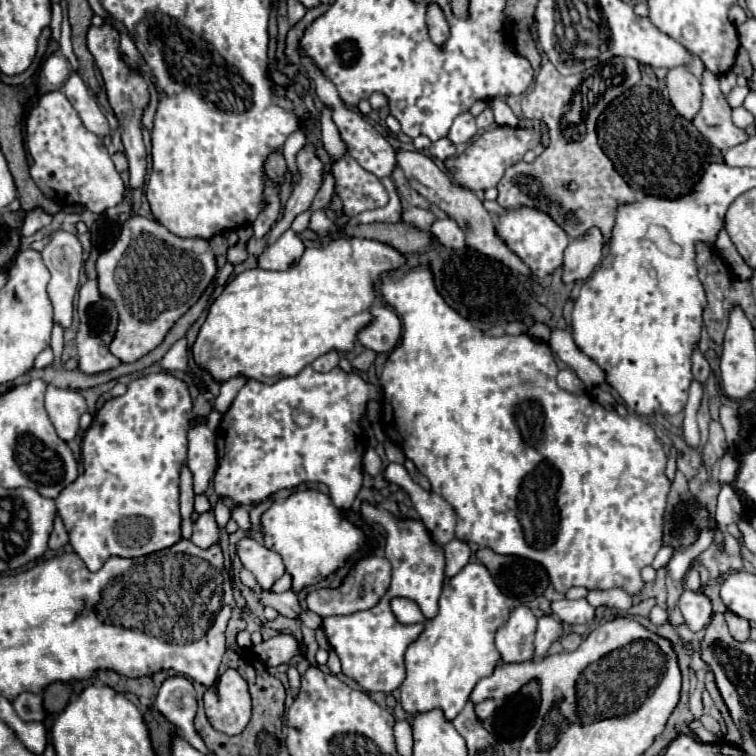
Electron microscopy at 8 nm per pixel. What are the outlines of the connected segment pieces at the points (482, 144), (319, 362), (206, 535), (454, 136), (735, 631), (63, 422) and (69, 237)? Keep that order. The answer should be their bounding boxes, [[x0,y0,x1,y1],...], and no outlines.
[[445,126,539,192],[311,352,339,372],[191,512,219,548],[447,112,477,144],[725,612,749,642],[45,386,87,442],[41,230,83,328]]

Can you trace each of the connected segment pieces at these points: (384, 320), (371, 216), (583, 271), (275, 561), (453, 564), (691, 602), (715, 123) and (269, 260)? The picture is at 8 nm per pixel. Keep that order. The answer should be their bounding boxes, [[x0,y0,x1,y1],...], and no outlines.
[[359,304,401,354],[359,178,401,224],[563,230,603,284],[237,538,285,588],[445,540,471,578],[679,592,713,632],[695,70,749,152],[259,230,305,270]]

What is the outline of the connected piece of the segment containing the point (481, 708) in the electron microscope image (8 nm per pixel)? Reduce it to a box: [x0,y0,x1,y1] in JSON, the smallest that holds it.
[475,700,497,720]

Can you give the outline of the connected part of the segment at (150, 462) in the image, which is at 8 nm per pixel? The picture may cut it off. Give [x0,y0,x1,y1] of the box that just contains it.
[55,372,193,572]

